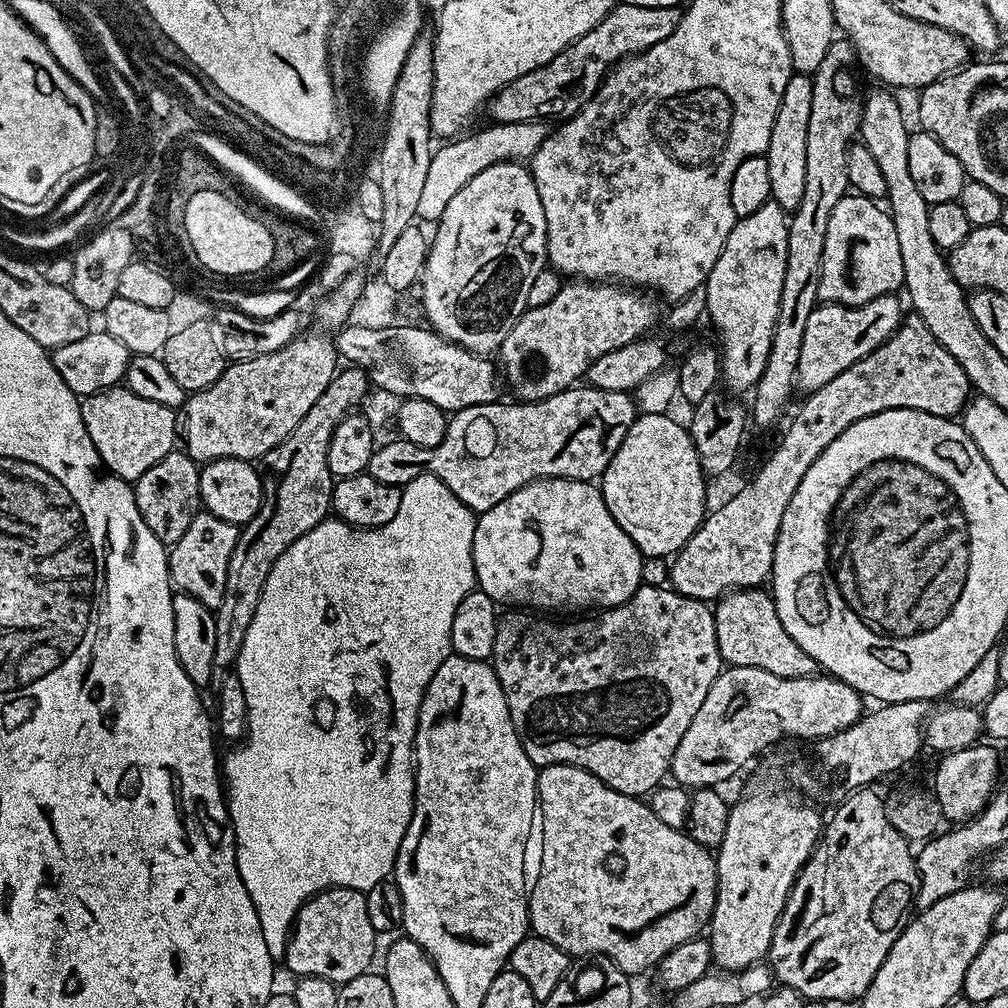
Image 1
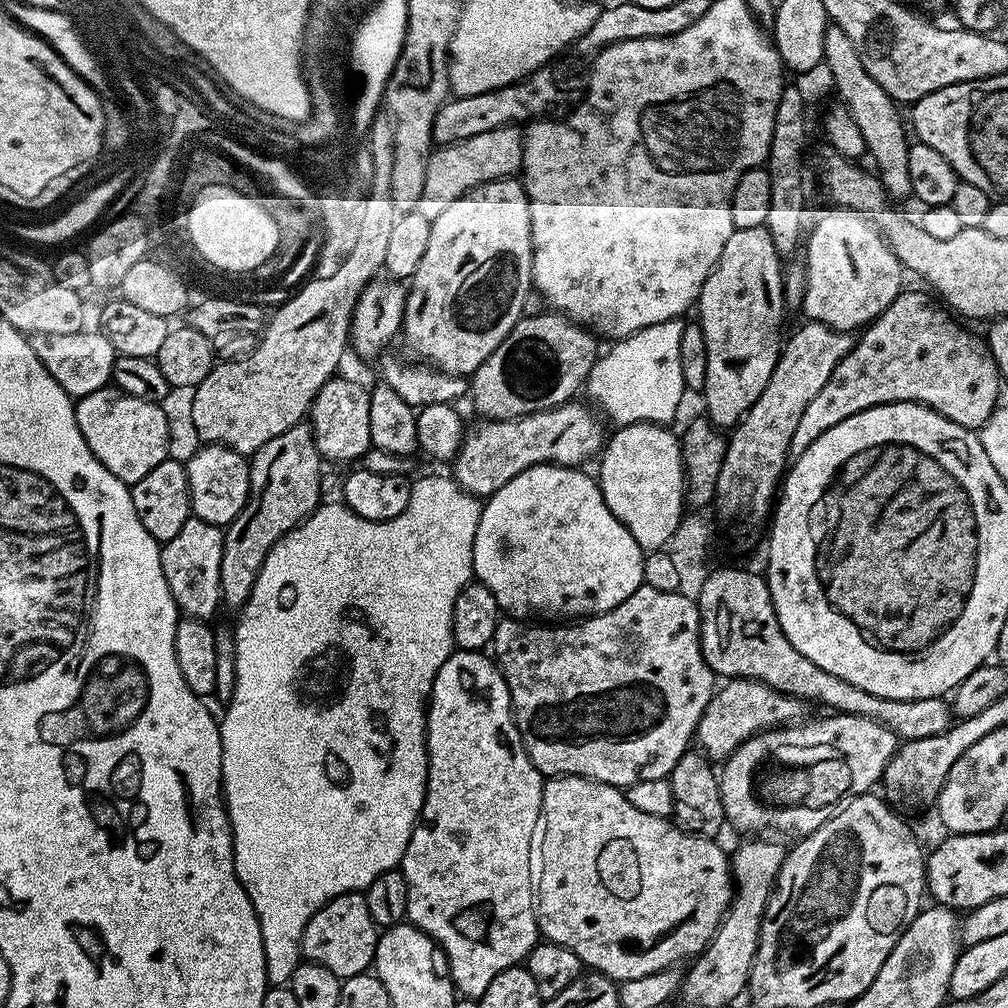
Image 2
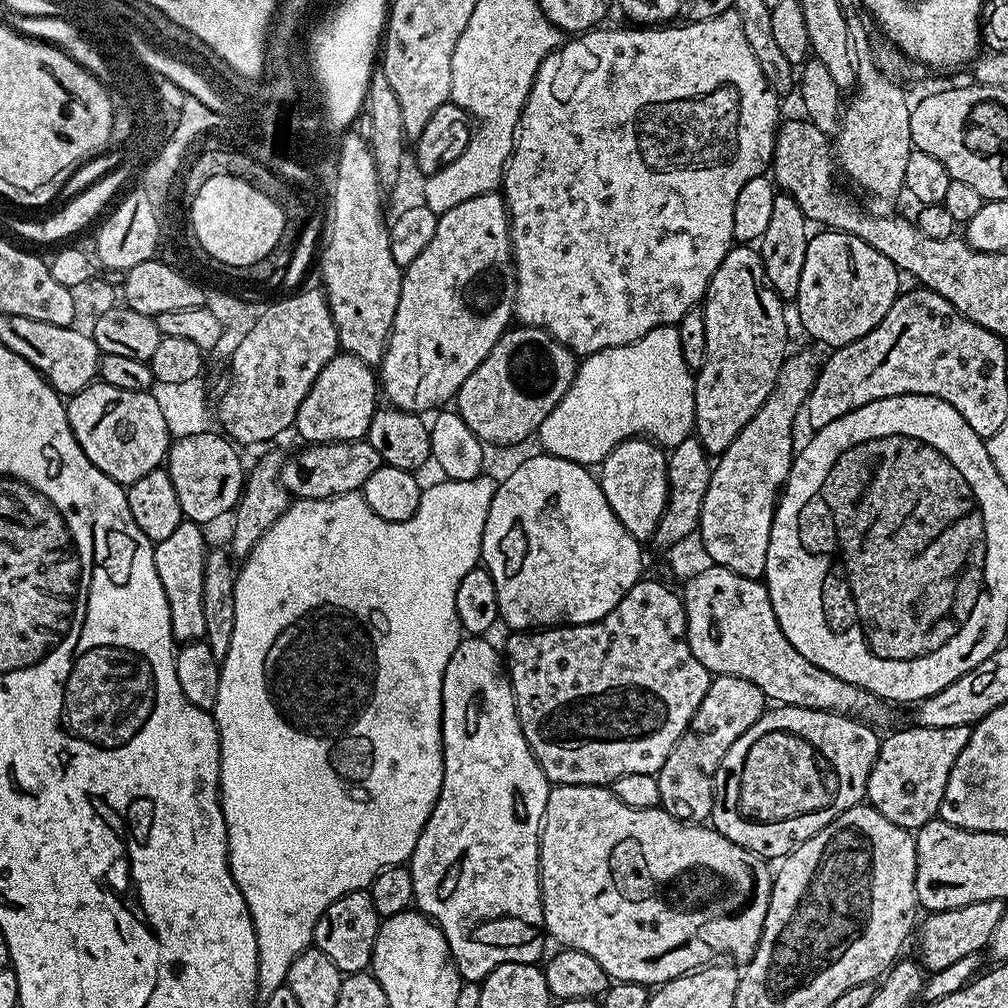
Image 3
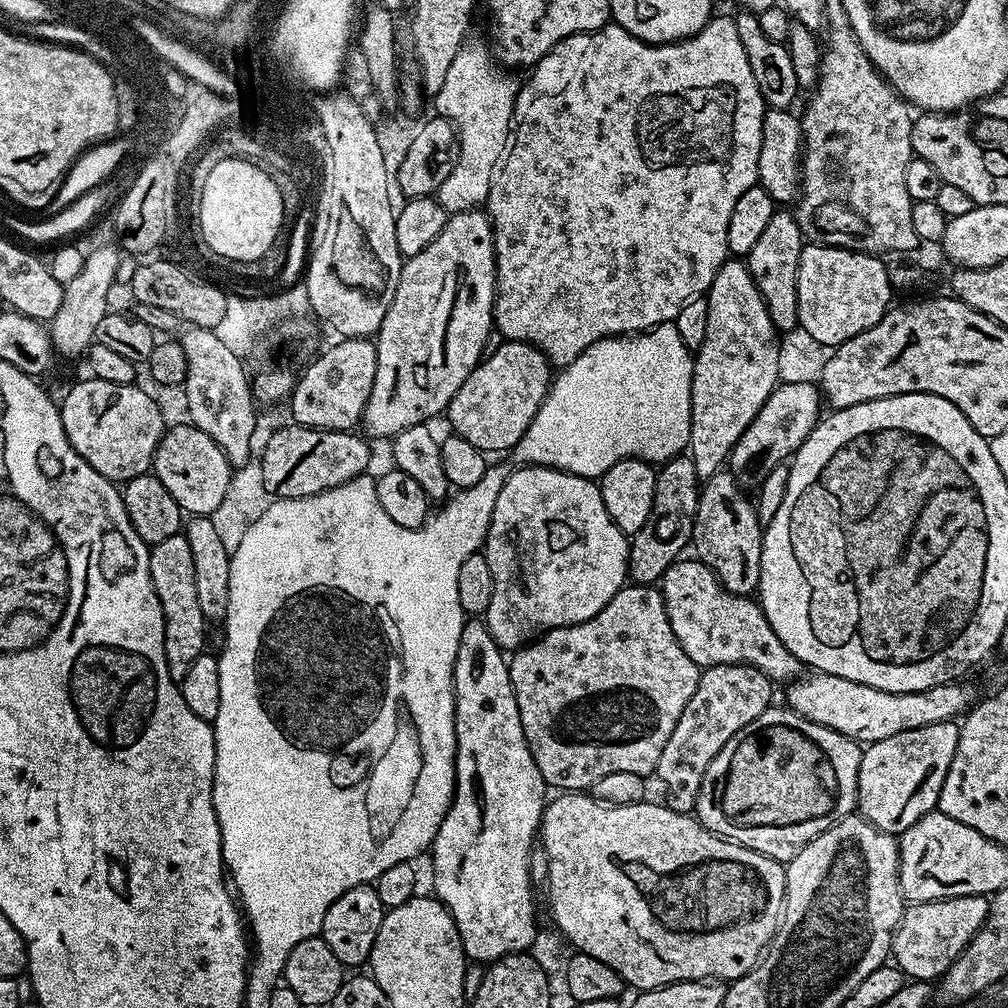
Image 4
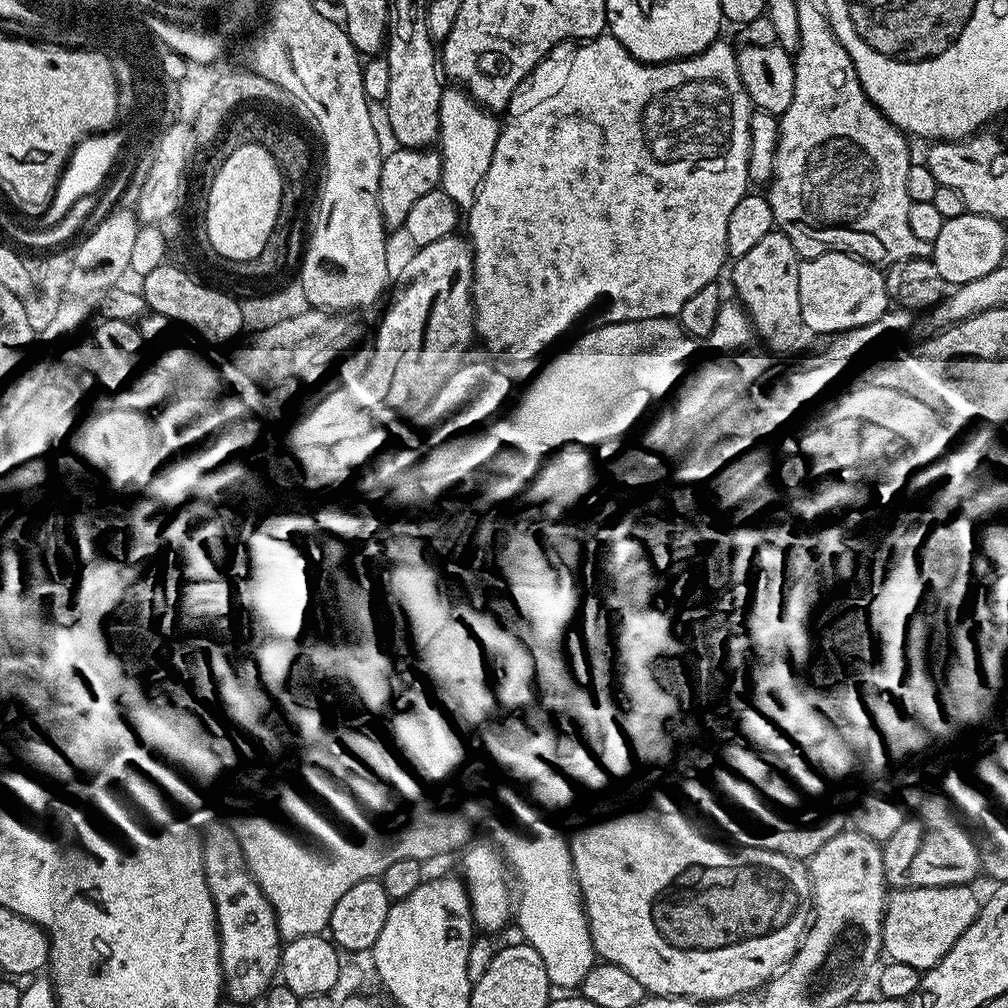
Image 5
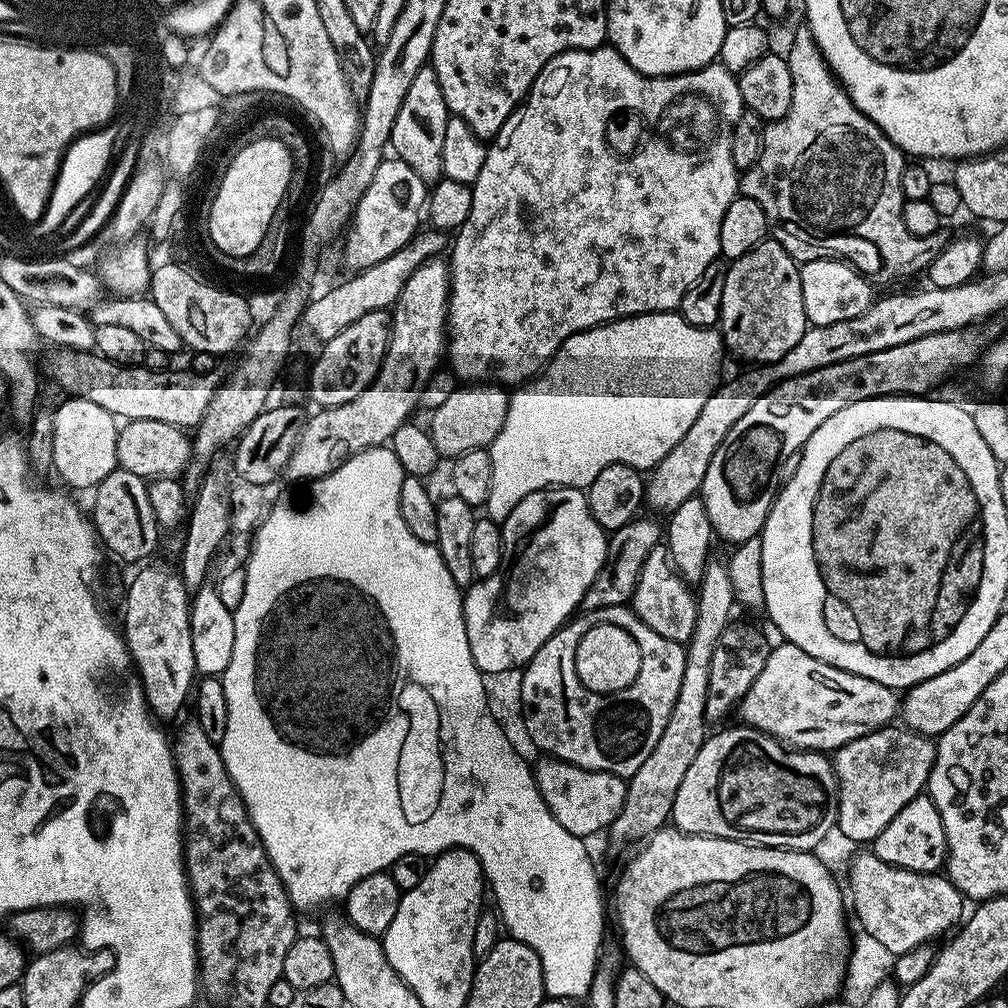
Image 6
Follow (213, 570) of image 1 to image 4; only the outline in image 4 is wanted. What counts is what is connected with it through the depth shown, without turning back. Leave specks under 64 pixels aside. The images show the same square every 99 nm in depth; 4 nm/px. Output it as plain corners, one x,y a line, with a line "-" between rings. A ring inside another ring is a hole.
182,534
162,538
162,542
151,545
148,557
150,578
154,582
154,590
158,594
158,602
164,615
164,653
168,659
168,669
177,677
182,677
188,669
188,660
184,658
205,651
206,621
198,606
198,594
194,587
194,558
190,554
190,542
186,542

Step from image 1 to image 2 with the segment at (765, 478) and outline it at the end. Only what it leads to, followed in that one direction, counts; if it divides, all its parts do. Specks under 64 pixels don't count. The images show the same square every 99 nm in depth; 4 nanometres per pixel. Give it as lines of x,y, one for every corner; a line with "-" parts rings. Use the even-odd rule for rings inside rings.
901,291
888,309
863,329
860,340
838,362
826,386
806,406
802,422
794,429
793,457
801,456
830,426
879,404
911,400
928,405
958,426
978,430
1001,403
1000,369
985,341
971,336
939,303
932,304
933,297
927,291
908,291

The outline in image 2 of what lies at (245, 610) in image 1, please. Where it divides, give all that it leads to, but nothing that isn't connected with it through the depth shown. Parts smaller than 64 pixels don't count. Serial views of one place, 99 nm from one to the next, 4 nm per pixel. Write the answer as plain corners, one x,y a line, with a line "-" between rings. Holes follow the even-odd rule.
304,422
278,434
278,438
270,438
266,446
252,453
248,466
248,502
224,528
220,598
225,609
243,608
254,590
262,562
266,562
266,554
321,503
320,467
322,461
311,427

